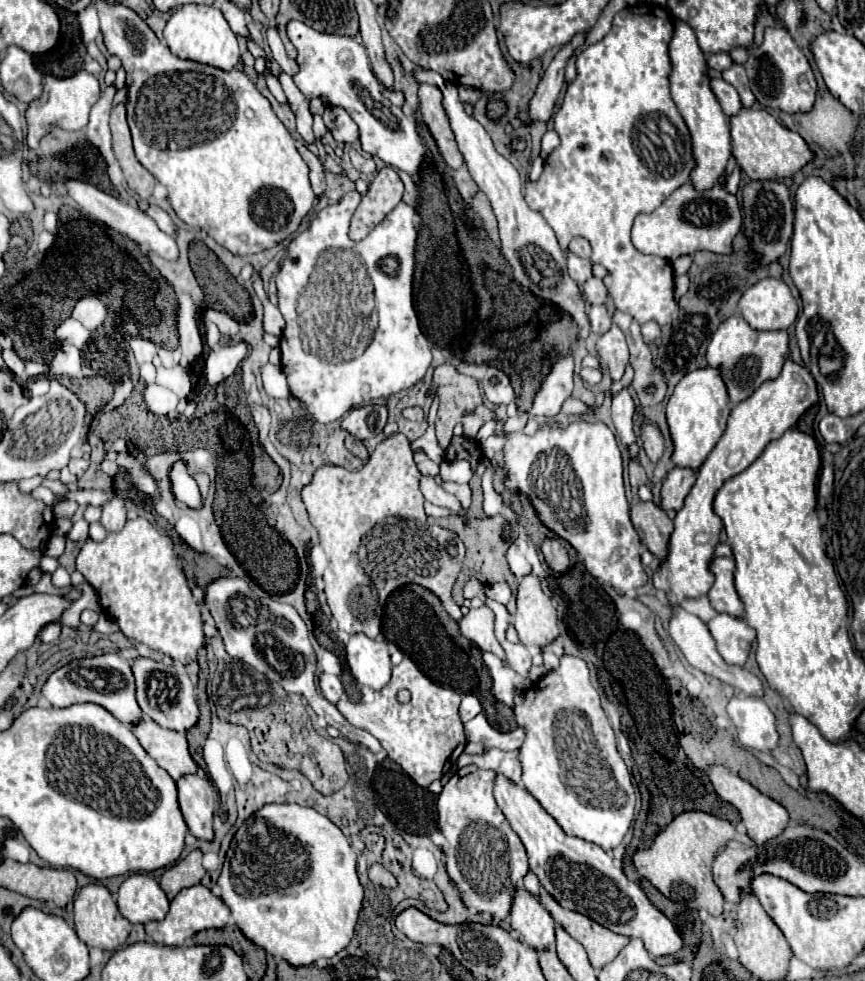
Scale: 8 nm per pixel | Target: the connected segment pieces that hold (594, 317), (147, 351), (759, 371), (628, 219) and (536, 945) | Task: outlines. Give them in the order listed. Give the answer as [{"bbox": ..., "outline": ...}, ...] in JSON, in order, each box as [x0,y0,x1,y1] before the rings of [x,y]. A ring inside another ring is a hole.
[{"bbox":[589,305,613,335],"outline":[[[593,305],[589,311],[589,323],[591,323],[591,331],[595,335],[603,335],[609,331],[613,321],[611,321],[611,315],[607,313],[605,305]]]},{"bbox":[129,337,157,365],"outline":[[[133,337],[133,339],[129,341],[129,349],[133,351],[137,365],[149,363],[149,361],[157,355],[157,345],[151,343],[151,341],[145,341],[145,339],[141,339],[141,337]]]},{"bbox":[705,315,789,405],"outline":[[[733,315],[731,319],[725,319],[713,333],[705,359],[709,367],[719,369],[729,399],[735,405],[747,399],[763,381],[775,379],[787,355],[789,355],[787,331],[755,331],[747,325],[747,321],[741,315]]]},{"bbox":[525,5,695,325],"outline":[[[641,5],[641,11],[637,13],[631,13],[629,9],[623,9],[619,11],[615,17],[613,17],[613,25],[611,25],[611,31],[599,41],[599,43],[593,43],[589,45],[587,49],[583,49],[579,55],[577,55],[577,79],[567,87],[567,93],[565,93],[565,99],[563,99],[563,105],[561,109],[555,113],[553,117],[553,123],[555,123],[555,131],[561,139],[559,147],[545,159],[545,169],[541,173],[541,177],[533,183],[533,181],[527,181],[525,185],[525,201],[527,205],[533,209],[533,211],[539,211],[545,221],[549,223],[549,227],[555,231],[557,235],[557,241],[563,249],[567,249],[567,243],[571,241],[571,237],[585,237],[591,247],[593,247],[593,255],[591,255],[591,261],[593,263],[599,263],[607,269],[607,277],[603,279],[605,287],[607,287],[607,293],[609,297],[613,299],[615,307],[623,313],[629,313],[631,317],[637,319],[639,325],[647,323],[647,321],[657,321],[659,325],[667,325],[671,321],[677,319],[677,303],[673,299],[673,291],[675,291],[675,285],[673,285],[673,267],[667,259],[663,257],[655,257],[655,255],[643,255],[639,253],[633,243],[631,243],[631,225],[633,225],[633,219],[639,215],[639,213],[651,213],[655,207],[659,207],[677,187],[685,185],[689,181],[689,173],[693,171],[695,167],[695,161],[693,161],[693,155],[691,155],[691,135],[689,135],[689,129],[683,121],[683,117],[679,115],[673,99],[669,97],[669,67],[671,67],[671,59],[669,59],[669,41],[673,37],[673,19],[669,17],[669,13],[661,7],[645,7]]]},{"bbox":[511,889,555,951],"outline":[[[517,889],[511,909],[511,927],[519,933],[519,941],[535,951],[555,949],[555,921],[525,889]]]}]

